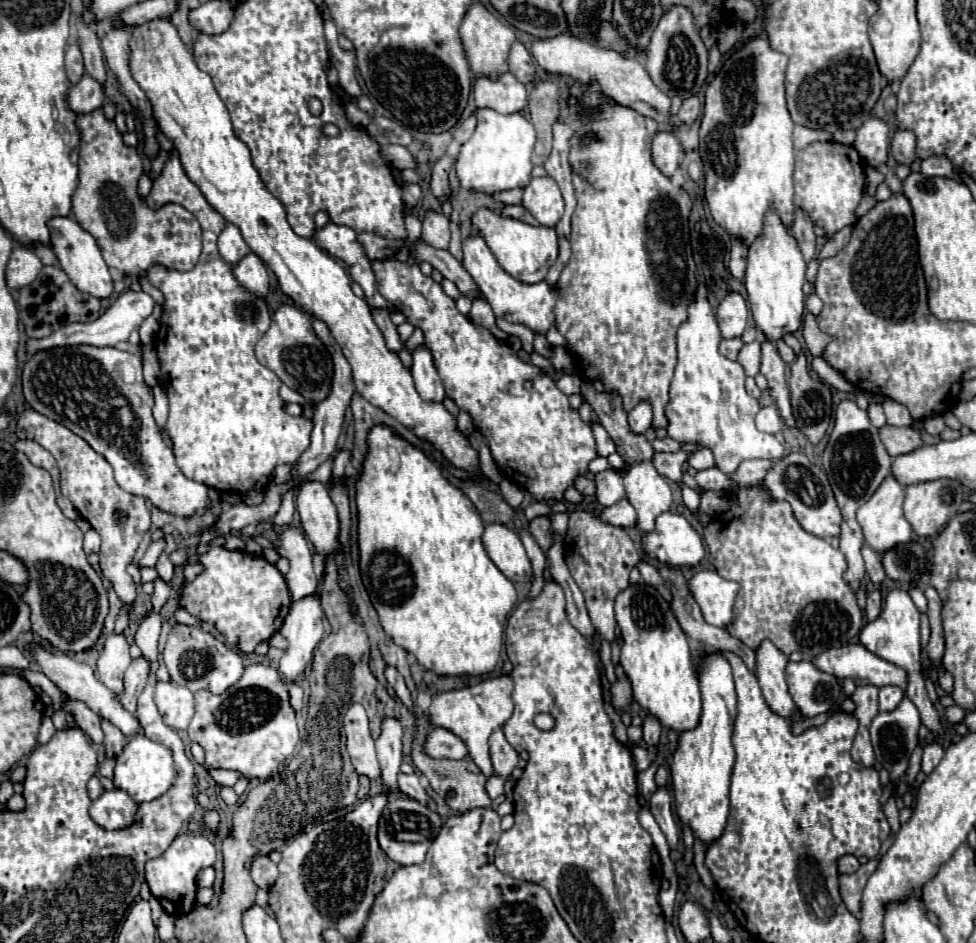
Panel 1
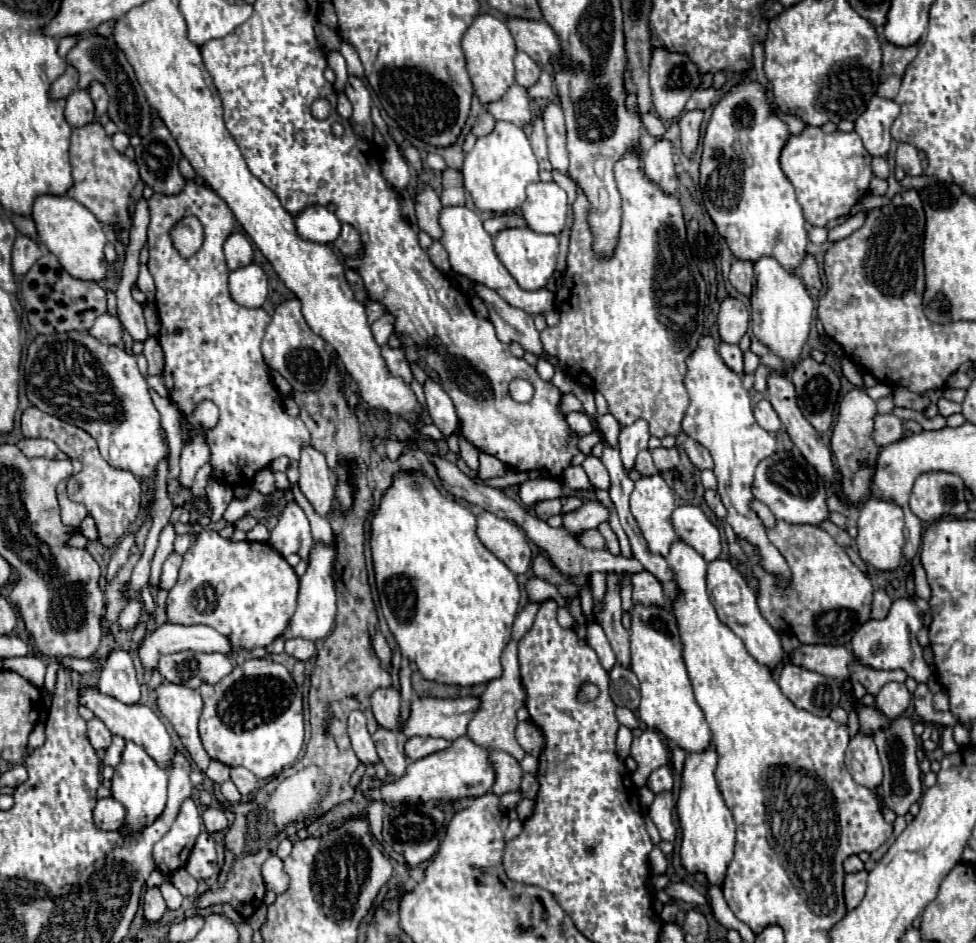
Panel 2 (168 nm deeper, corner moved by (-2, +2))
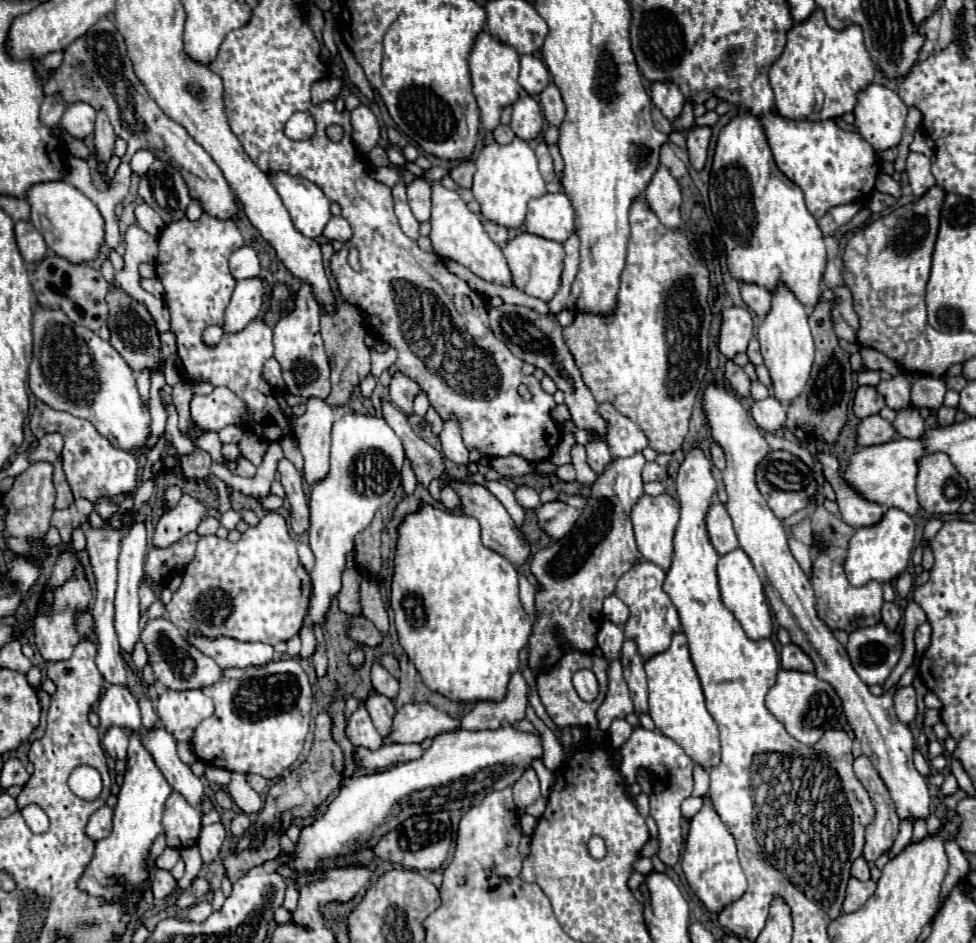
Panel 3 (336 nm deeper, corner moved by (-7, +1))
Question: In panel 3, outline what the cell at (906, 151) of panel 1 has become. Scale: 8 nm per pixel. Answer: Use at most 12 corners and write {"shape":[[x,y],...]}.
{"shape":[[911,152],[905,172],[915,198],[923,196],[935,178],[931,160]]}

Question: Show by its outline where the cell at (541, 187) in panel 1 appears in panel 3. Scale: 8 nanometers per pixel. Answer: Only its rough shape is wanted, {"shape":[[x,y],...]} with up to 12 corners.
{"shape":[[565,192],[529,200],[525,228],[565,242],[575,226]]}

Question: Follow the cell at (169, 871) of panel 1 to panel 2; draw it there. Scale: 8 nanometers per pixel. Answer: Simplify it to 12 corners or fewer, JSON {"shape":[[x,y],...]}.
{"shape":[[184,799],[154,861],[170,875],[186,865],[202,817]]}

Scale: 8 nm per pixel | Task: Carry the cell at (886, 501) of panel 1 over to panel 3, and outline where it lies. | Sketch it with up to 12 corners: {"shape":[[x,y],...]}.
{"shape":[[889,508],[849,540],[853,586],[897,578],[915,548],[915,522]]}

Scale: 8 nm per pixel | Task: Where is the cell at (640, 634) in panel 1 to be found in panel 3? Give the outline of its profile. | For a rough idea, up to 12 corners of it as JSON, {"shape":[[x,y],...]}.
{"shape":[[683,632],[645,660],[649,716],[711,768],[717,724]]}

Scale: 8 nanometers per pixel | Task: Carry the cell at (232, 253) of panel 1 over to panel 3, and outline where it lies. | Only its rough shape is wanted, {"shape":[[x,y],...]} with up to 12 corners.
{"shape":[[251,246],[229,258],[235,280],[259,276],[259,258]]}

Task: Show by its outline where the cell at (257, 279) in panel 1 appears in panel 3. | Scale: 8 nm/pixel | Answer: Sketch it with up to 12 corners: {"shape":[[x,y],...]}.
{"shape":[[261,278],[239,280],[225,332],[243,330],[263,306]]}

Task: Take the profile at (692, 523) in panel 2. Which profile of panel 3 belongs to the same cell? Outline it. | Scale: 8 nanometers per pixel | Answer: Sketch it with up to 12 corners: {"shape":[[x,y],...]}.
{"shape":[[721,502],[709,506],[705,524],[719,556],[739,546]]}

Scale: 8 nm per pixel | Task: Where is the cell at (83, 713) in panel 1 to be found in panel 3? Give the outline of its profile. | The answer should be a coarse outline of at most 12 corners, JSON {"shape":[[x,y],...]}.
{"shape":[[113,726],[101,736],[113,760],[125,760],[129,734]]}

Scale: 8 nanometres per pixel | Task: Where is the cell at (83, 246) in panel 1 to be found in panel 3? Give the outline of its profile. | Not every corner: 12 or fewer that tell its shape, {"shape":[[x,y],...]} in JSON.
{"shape":[[67,182],[27,192],[31,222],[71,264],[105,242],[99,208]]}

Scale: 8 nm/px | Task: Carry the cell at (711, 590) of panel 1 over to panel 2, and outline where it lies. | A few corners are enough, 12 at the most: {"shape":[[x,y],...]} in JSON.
{"shape":[[730,559],[708,565],[708,595],[722,623],[758,663],[774,667],[780,637]]}

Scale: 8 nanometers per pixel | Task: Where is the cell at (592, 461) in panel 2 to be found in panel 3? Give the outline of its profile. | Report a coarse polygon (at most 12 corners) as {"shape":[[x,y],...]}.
{"shape":[[597,434],[587,444],[587,462],[595,474],[605,472],[611,452]]}

